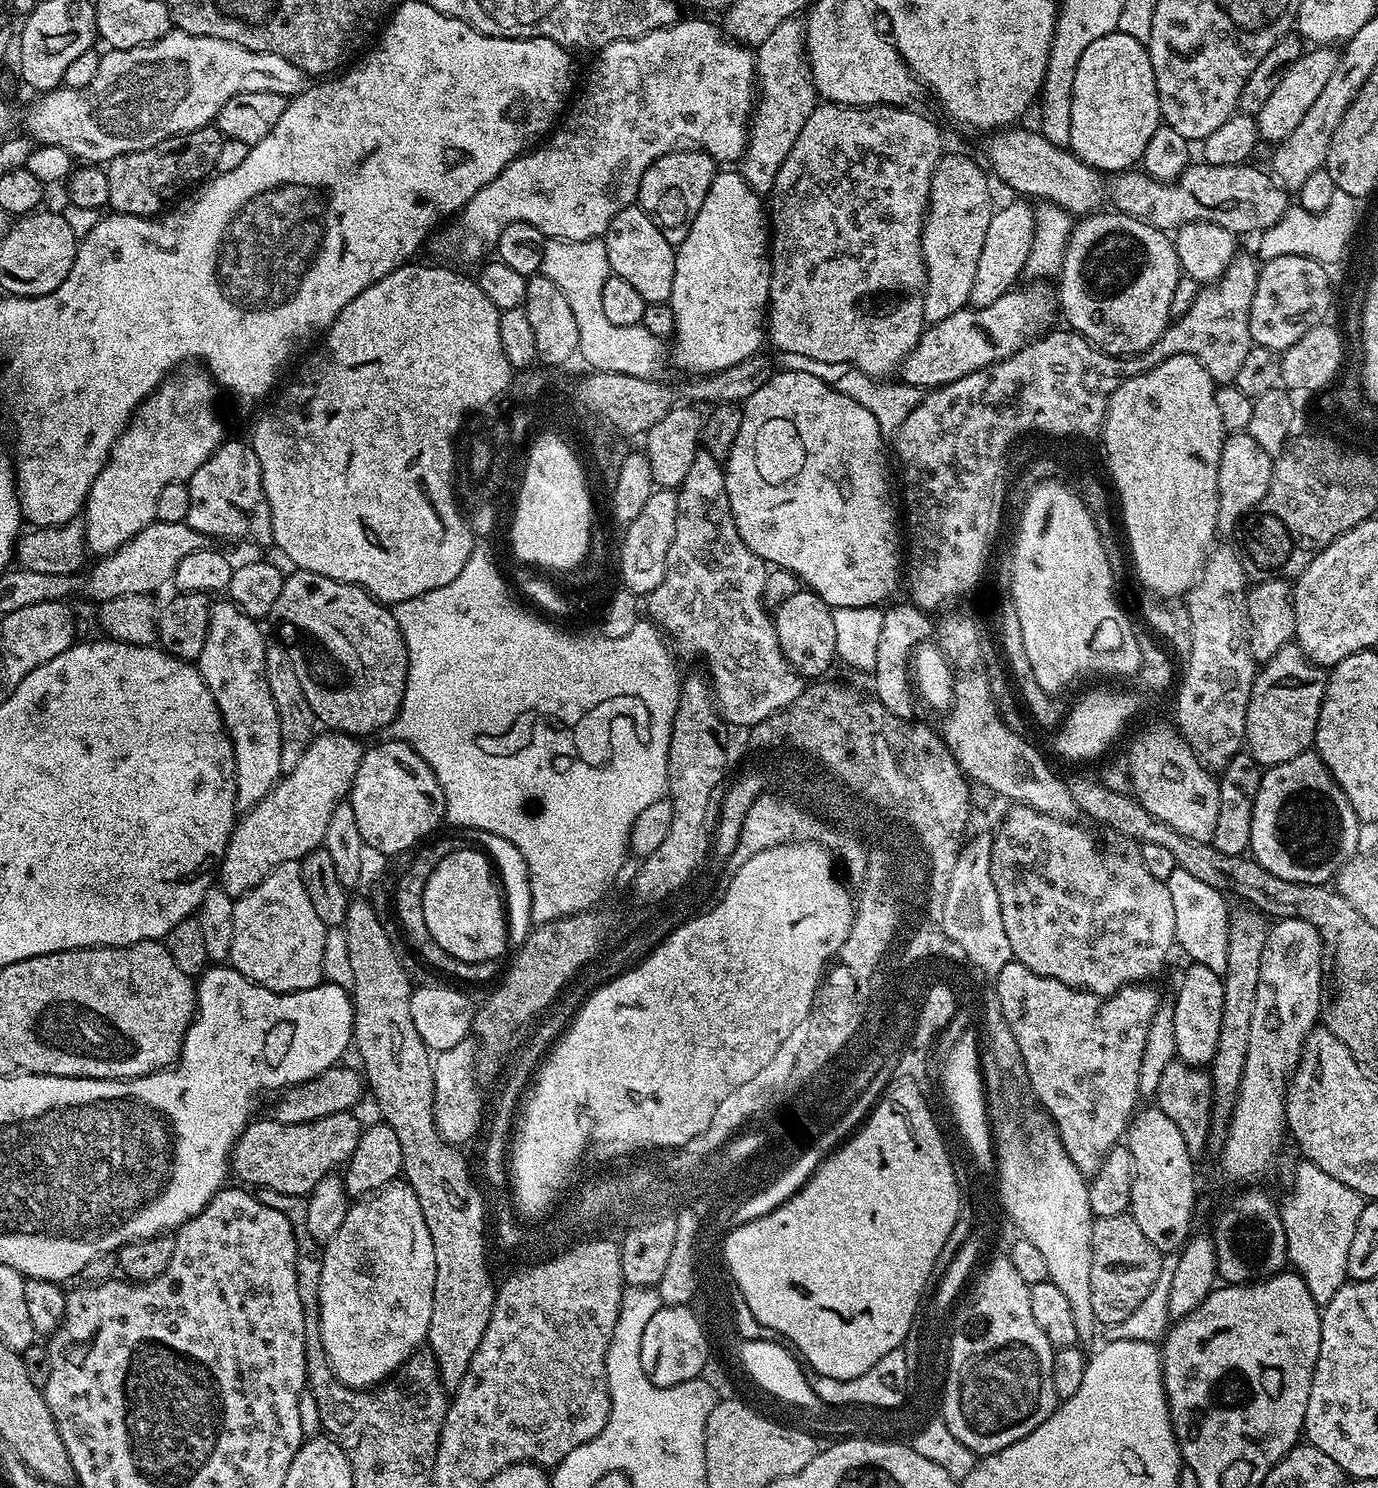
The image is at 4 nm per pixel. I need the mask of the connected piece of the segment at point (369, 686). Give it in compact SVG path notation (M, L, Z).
M292 570L285 575L282 594L278 594L278 602L274 602L274 616L275 619L280 619L281 637L279 636L279 639L286 642L288 653L294 662L294 674L298 674L298 682L302 682L302 694L306 694L306 702L310 702L310 710L325 729L333 732L346 732L357 738L365 738L364 736L370 735L371 732L376 732L379 728L387 729L391 725L402 706L406 674L408 673L408 647L404 644L400 627L391 607L381 604L376 597L356 584L338 582L334 578L326 578L322 574L314 574L313 572Z

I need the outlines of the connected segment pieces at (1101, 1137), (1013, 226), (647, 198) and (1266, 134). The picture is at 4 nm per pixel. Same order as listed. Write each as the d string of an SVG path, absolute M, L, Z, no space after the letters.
M1015 962L1002 966L994 983L1002 1014L1010 1030L1014 1030L1015 1040L1020 1041L1024 1070L1051 1111L1060 1140L1067 1141L1067 1151L1072 1152L1074 1166L1078 1166L1085 1177L1095 1176L1104 1164L1104 1155L1125 1135L1137 1107L1142 1052L1152 1015L1162 1001L1161 994L1151 988L1151 983L1141 982L1128 984L1113 996L1096 996L1082 988L1066 986L1054 978L1034 974L1034 970Z
M1020 202L1024 204L1008 204L1005 208L997 207L990 218L990 226L986 230L986 242L982 242L982 254L978 257L978 271L974 274L974 286L970 290L969 305L973 308L981 308L982 306L990 306L990 302L998 302L998 298L1002 298L1002 294L1006 294L1011 289L1017 287L1018 281L1024 273L1026 266L1026 258L1030 258L1030 242L1034 242L1034 226L1036 225L1036 214L1033 205L1028 202Z
M703 150L670 152L667 156L658 158L644 171L638 204L659 224L666 242L678 246L686 238L692 219L698 214L702 202L706 202L706 194L717 171L717 161Z
M1316 46L1305 51L1304 55L1298 58L1298 62L1294 62L1294 66L1290 66L1290 70L1286 70L1286 74L1282 74L1282 82L1278 82L1277 88L1271 92L1266 106L1262 106L1262 110L1255 113L1261 141L1279 142L1291 134L1291 131L1298 126L1298 122L1305 117L1306 110L1309 110L1310 106L1317 101L1322 90L1325 89L1330 74L1338 65L1339 56L1340 53L1335 47Z

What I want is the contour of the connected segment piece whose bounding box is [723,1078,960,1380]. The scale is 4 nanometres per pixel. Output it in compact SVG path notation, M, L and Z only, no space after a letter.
M893 1079L854 1134L849 1135L831 1155L820 1161L820 1167L789 1200L757 1220L746 1223L748 1229L735 1232L732 1239L729 1239L730 1251L724 1255L723 1264L741 1291L742 1298L746 1300L751 1319L757 1320L761 1329L780 1333L798 1353L799 1359L820 1376L839 1380L858 1378L866 1374L866 1370L870 1370L870 1366L874 1366L878 1358L883 1358L885 1354L890 1354L890 1350L903 1345L913 1315L922 1308L922 1301L926 1296L924 1287L927 1286L928 1279L933 1279L934 1262L938 1254L942 1254L942 1246L946 1246L946 1238L950 1238L950 1230L954 1230L954 1222L960 1216L960 1184L955 1178L949 1145L928 1109L928 1100L922 1089L924 1088L913 1080Z

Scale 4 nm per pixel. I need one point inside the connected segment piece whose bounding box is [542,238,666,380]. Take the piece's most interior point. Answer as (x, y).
(579, 268)

